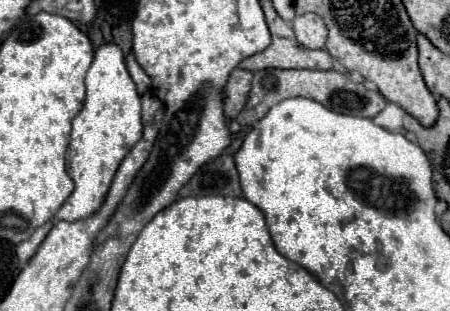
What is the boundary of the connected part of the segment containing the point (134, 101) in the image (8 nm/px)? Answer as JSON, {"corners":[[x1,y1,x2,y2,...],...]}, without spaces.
{"corners":[[104,44,96,50,94,62,86,74,84,108,72,120,70,144,66,150,66,172,74,180,74,190,50,222,36,228,30,240,24,240,22,244,16,246,16,256,22,262,28,262,56,222,60,220,78,222,78,220,86,220,88,216,96,214,100,206,104,204,104,198,110,190,112,178,120,162,140,138,142,138,140,96,126,70,122,50,116,44]]}

